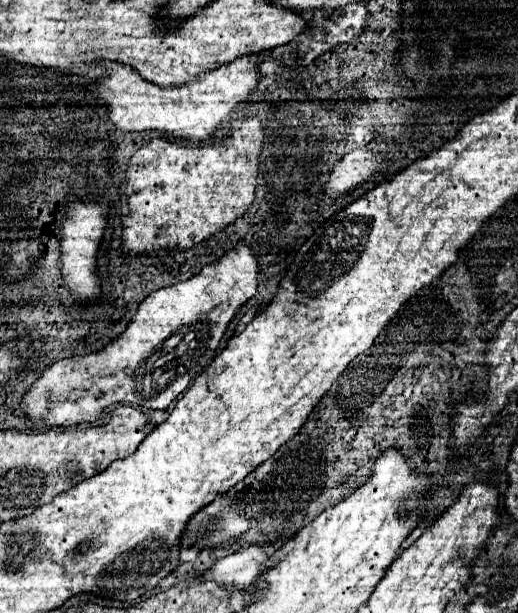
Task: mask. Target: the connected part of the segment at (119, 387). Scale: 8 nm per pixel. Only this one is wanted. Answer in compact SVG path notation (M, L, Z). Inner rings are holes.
M240 243L236 251L220 257L218 263L206 265L196 277L150 293L140 303L134 319L128 323L128 329L120 335L118 341L86 357L56 361L22 397L22 409L26 411L28 419L34 423L48 421L50 425L62 425L62 427L78 425L78 423L94 423L102 413L106 413L108 407L118 403L140 405L152 411L166 409L180 393L184 393L190 387L196 375L200 375L208 367L208 361L216 357L216 349L220 345L220 339L230 319L250 297L254 297L258 275L260 273L258 273L256 255L248 245Z

